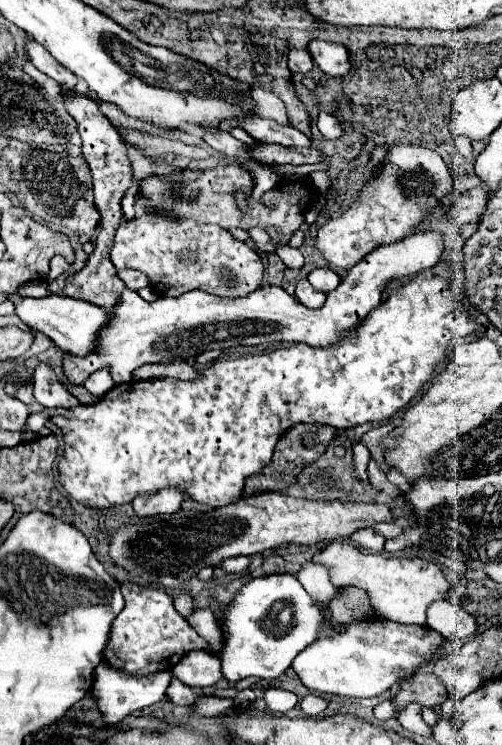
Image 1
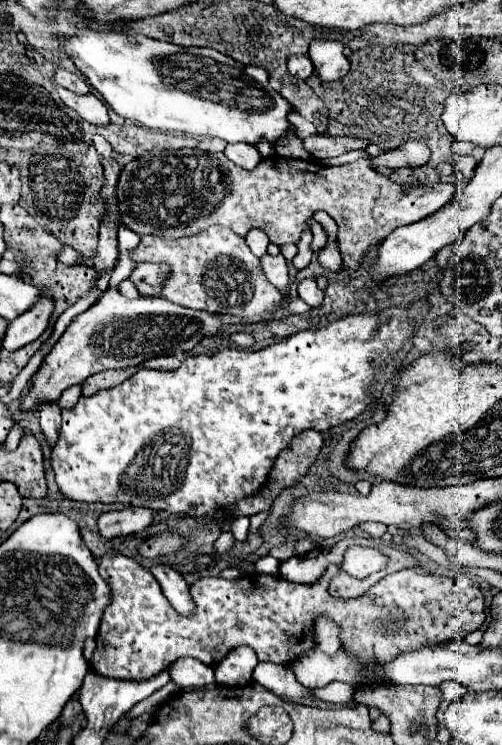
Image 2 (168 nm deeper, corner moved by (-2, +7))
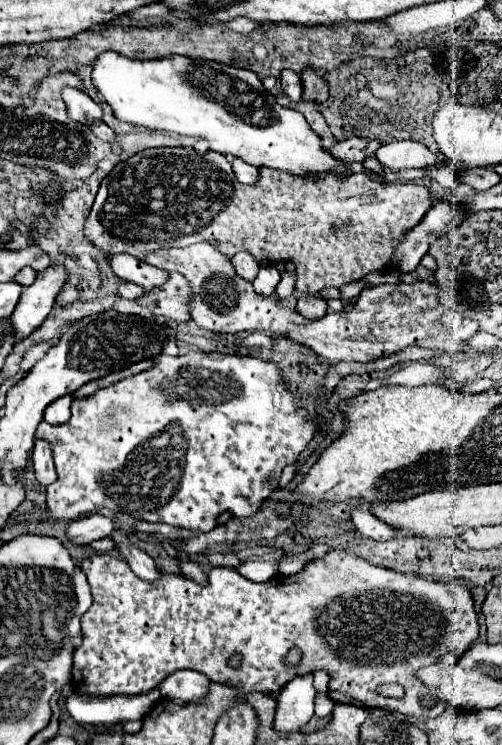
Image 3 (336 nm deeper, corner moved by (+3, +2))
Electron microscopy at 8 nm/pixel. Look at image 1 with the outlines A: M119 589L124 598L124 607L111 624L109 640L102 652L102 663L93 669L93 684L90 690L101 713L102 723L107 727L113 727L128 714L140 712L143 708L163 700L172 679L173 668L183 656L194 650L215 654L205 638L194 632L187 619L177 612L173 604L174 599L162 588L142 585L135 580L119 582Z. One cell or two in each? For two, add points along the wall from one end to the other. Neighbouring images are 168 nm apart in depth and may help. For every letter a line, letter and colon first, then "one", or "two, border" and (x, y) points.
A: two, border (102, 663), (107, 663), (123, 672), (139, 676), (165, 669), (171, 671)

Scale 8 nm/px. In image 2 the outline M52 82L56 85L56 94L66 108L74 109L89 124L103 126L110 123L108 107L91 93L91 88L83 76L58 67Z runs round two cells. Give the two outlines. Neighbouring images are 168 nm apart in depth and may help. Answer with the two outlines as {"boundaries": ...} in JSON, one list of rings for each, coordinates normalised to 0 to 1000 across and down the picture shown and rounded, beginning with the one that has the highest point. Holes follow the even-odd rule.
{"boundaries":[[[[116,90],[116,93],[112,93],[104,110],[108,110],[112,115],[127,117],[153,126],[173,126],[181,123],[181,118],[165,102],[143,98],[129,91]]],[[[112,115],[112,126],[131,145],[147,146],[151,153],[157,153],[177,166],[205,169],[219,165],[213,153],[215,144],[185,125],[153,126],[127,117]]]]}

